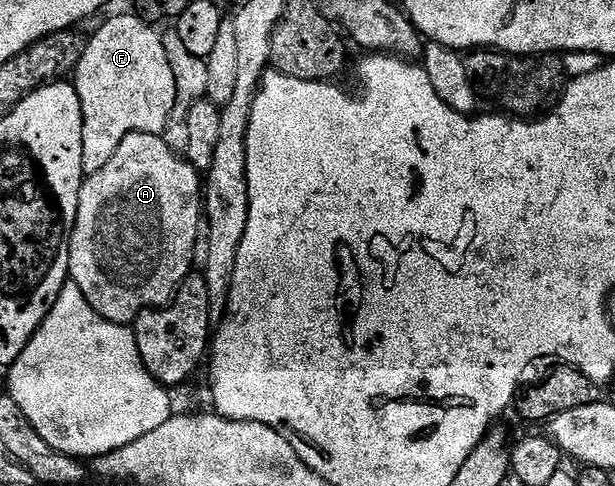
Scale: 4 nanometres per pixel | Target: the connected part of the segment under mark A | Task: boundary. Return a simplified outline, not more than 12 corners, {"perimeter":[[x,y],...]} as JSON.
{"perimeter":[[128,134],[81,183],[69,277],[129,326],[194,269],[202,175]]}

